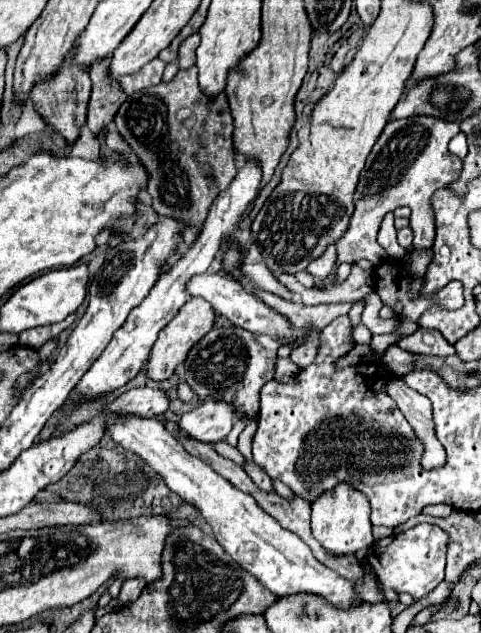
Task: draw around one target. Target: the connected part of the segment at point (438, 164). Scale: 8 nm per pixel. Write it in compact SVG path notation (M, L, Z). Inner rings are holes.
M413 116L405 120L393 120L385 126L375 142L375 148L367 156L367 164L361 172L357 192L355 192L355 212L351 216L347 232L337 246L337 264L327 278L319 282L319 290L335 284L335 274L339 264L368 260L376 266L383 263L388 255L377 241L377 234L383 216L399 206L409 206L413 220L413 246L411 250L429 250L435 240L435 219L431 210L431 196L435 190L449 186L461 174L461 160L447 150L449 140L459 134L459 124L445 122L431 116Z

